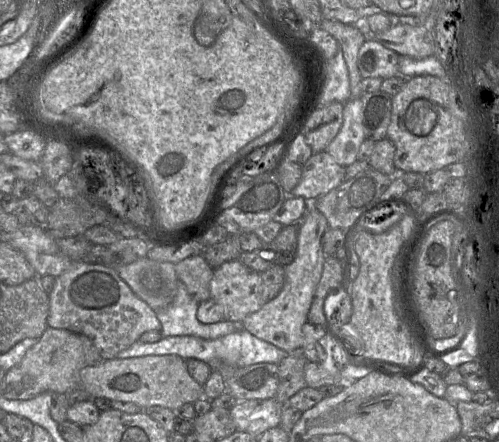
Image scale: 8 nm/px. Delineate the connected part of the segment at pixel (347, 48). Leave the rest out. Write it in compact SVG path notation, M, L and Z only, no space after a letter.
M326 18L322 19L321 28L332 35L342 48L343 57L349 72L350 99L359 98L363 94L361 92L361 81L363 78L357 67L357 56L360 47L369 36L368 32L364 27L344 24Z

